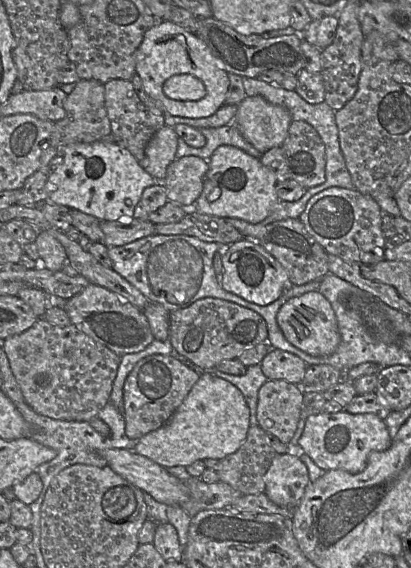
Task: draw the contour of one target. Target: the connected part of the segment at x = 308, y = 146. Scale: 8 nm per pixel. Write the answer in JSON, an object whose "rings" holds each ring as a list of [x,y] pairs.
{"rings":[[[292,121],[282,150],[290,179],[305,189],[325,182],[325,146],[316,129],[309,123]]]}

